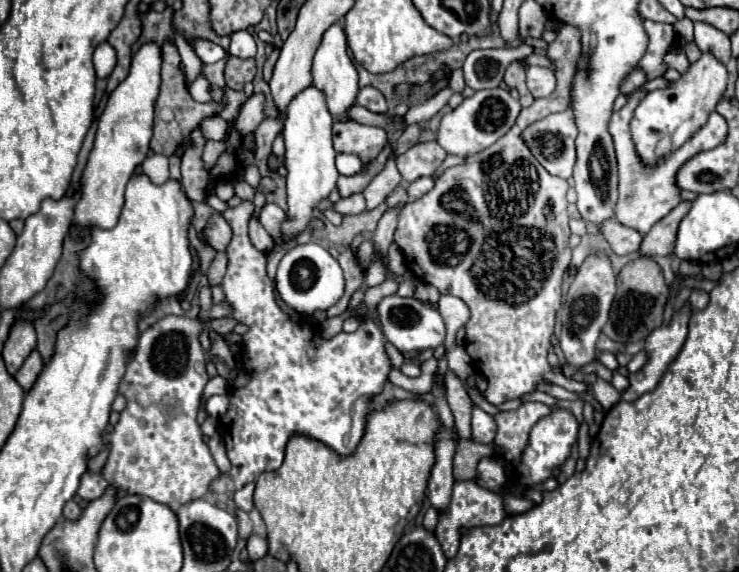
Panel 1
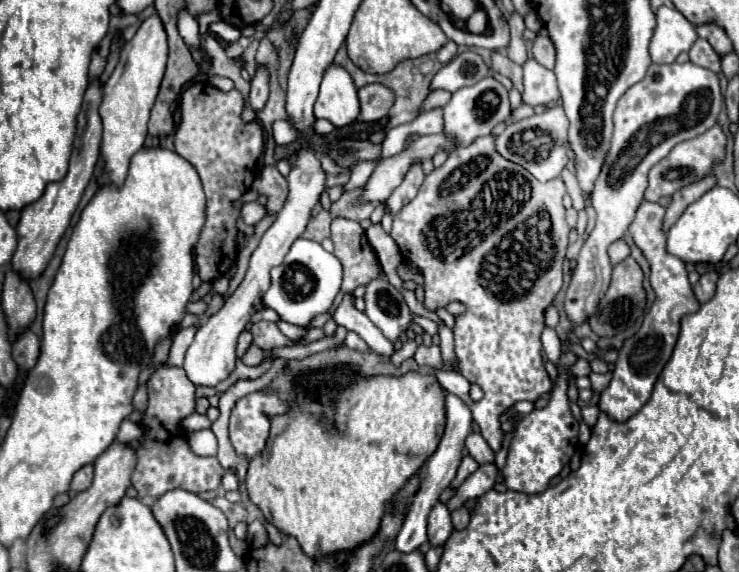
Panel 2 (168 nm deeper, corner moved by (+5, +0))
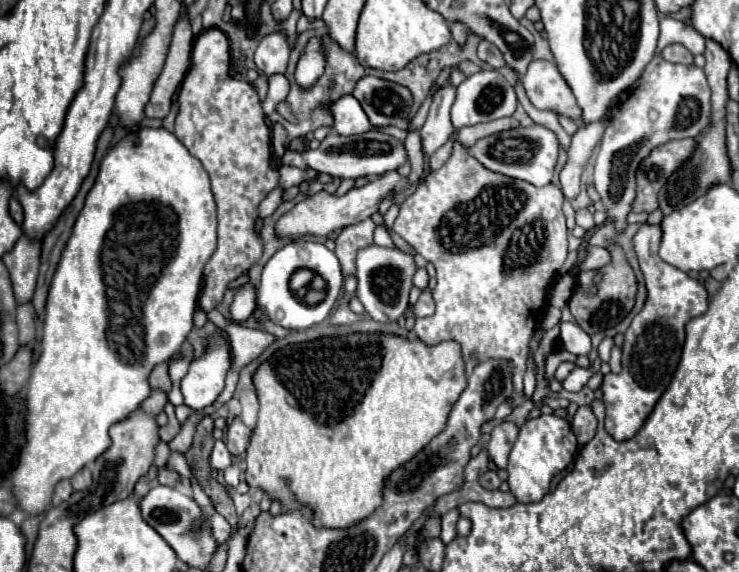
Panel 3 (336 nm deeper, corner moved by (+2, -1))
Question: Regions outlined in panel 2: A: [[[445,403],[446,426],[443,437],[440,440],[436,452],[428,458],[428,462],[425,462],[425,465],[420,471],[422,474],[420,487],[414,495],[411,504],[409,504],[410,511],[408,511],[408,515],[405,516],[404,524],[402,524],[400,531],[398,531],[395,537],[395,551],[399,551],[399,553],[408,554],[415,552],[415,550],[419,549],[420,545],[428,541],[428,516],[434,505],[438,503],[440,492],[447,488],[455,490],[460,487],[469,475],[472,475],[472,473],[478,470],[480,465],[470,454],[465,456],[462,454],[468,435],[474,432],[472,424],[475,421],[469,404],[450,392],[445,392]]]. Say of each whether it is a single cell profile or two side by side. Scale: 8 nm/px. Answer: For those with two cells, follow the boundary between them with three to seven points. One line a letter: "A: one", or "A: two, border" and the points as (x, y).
A: two, border (463, 456), (457, 466), (455, 475), (447, 485), (449, 487)

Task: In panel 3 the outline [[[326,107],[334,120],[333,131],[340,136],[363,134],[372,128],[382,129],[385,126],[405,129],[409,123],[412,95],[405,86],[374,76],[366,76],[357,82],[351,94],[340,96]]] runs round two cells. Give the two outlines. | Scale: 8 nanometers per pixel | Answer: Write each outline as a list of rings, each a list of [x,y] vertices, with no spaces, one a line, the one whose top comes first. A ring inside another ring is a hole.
[[[366,76],[357,82],[352,94],[359,100],[373,128],[396,126],[405,129],[408,125],[412,95],[405,86]]]
[[[344,94],[326,106],[330,117],[333,117],[333,131],[340,136],[363,134],[372,129],[359,100],[353,94]]]

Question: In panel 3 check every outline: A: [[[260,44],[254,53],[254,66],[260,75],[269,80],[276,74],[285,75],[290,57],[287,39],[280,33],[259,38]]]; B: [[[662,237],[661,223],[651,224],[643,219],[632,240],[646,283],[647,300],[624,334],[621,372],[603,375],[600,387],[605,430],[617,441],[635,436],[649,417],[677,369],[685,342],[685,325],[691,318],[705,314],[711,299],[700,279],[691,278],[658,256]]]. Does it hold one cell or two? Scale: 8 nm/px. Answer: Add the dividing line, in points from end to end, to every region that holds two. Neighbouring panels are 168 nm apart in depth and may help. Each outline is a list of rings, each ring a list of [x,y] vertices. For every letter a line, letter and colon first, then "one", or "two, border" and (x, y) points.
A: one
B: one

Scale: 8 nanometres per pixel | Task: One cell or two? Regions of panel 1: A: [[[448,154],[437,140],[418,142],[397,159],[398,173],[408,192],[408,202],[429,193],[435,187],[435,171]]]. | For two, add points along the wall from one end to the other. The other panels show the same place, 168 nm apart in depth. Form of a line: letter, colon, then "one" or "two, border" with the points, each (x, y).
A: two, border (433, 176), (424, 175), (406, 185)

